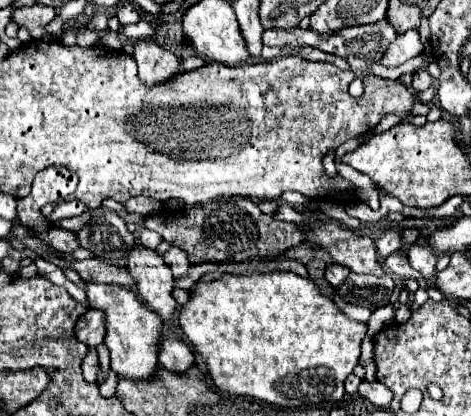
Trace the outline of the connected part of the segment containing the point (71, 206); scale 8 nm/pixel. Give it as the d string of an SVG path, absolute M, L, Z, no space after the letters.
M81 200L61 202L61 204L55 206L55 210L53 210L53 214L49 216L49 220L55 224L55 222L59 222L59 220L63 220L63 218L73 218L73 216L77 216L77 214L81 214L81 212L87 212L87 210L89 210L89 206L83 204Z

